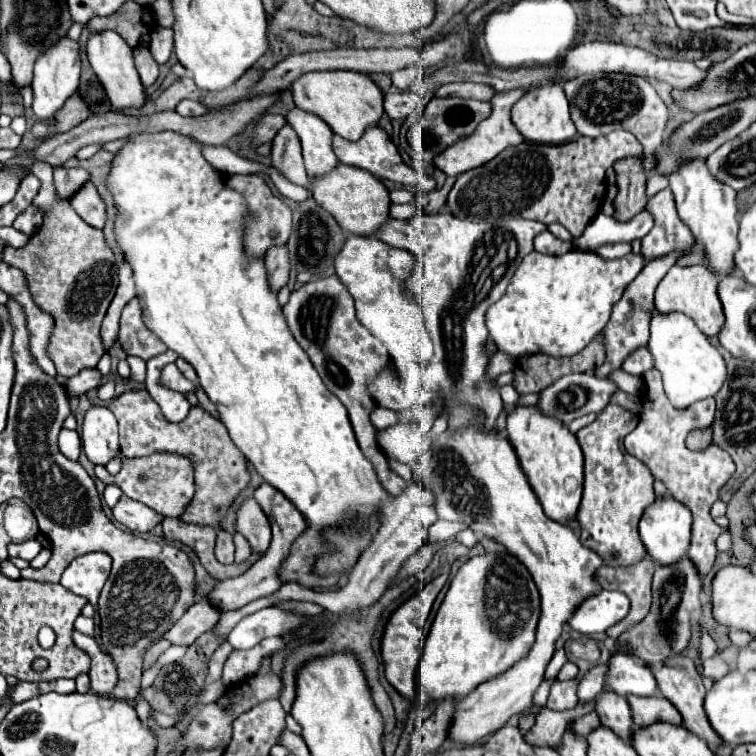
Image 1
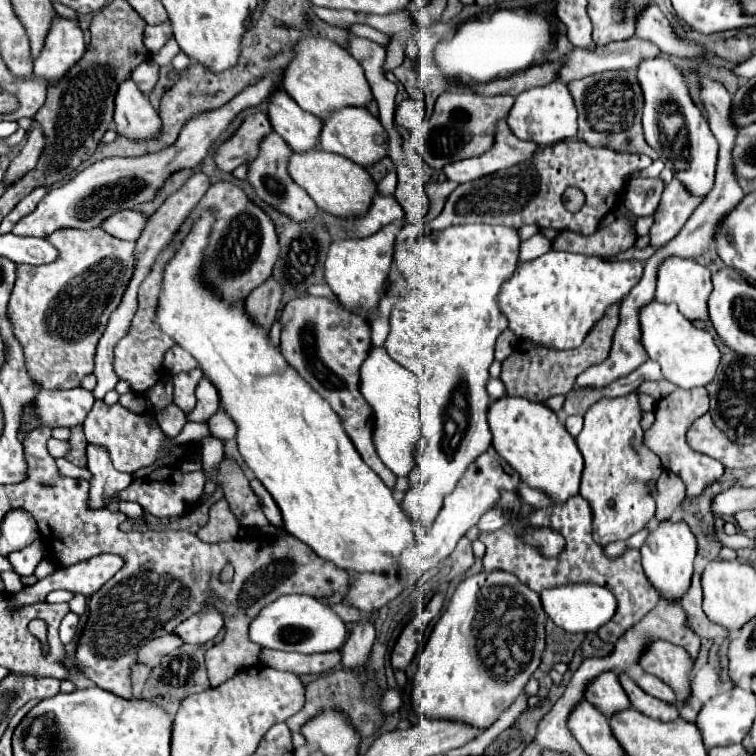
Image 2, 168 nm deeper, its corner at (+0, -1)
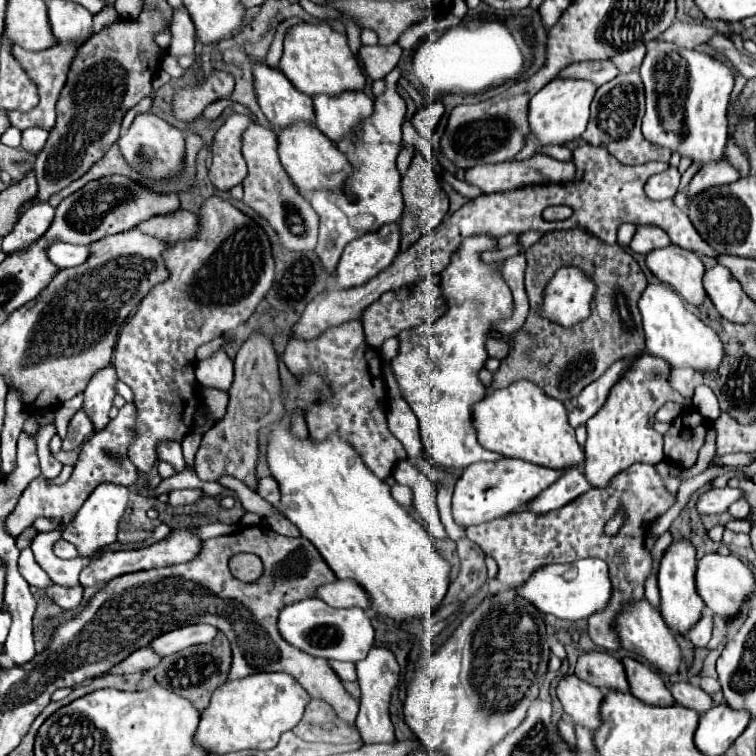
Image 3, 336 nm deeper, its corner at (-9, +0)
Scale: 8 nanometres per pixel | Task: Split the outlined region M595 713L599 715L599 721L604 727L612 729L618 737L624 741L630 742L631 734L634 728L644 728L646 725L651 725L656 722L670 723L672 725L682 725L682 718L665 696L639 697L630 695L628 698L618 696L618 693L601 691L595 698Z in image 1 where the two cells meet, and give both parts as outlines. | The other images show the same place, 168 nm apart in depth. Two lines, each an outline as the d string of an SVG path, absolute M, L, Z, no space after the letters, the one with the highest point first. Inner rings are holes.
M603 690L595 698L594 710L599 715L601 725L609 727L618 737L630 742L635 726L627 698L618 696L618 693Z
M630 695L627 698L636 728L644 728L656 722L682 725L682 718L665 696L639 697Z

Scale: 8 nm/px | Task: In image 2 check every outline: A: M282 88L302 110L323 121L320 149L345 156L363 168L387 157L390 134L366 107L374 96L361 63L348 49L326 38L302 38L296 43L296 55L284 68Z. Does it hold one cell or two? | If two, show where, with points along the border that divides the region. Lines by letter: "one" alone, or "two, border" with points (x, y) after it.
A: two, border (365, 107), (350, 105), (347, 108), (337, 109), (323, 121)

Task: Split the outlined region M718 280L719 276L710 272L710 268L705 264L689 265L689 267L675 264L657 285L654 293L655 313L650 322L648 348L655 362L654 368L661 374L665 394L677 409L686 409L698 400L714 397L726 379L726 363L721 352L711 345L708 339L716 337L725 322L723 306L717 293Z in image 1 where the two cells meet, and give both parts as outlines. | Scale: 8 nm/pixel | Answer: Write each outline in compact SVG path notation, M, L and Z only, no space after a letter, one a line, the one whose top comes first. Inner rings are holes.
M673 265L665 274L663 280L657 285L654 293L655 312L668 314L679 312L693 319L699 330L708 337L716 337L723 322L725 314L719 300L718 291L719 276L710 272L707 265Z
M659 312L653 313L650 322L650 337L648 339L648 348L653 357L654 368L659 371L662 377L662 385L669 402L677 409L686 409L687 406L705 400L708 397L714 397L726 379L726 363L718 351L709 343L709 339L695 325L693 319L683 313L674 312L663 314Z

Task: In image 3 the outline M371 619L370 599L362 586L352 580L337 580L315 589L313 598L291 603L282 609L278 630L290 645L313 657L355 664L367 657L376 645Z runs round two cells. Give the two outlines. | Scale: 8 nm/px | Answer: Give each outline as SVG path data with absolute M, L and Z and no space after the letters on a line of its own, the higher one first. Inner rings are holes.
M337 580L315 589L313 598L321 599L330 607L348 609L359 607L370 613L370 599L362 586L352 580Z
M308 598L291 603L282 609L278 630L290 645L302 649L313 657L355 664L367 657L370 649L376 645L371 619L372 615L359 607L335 608L321 599Z

